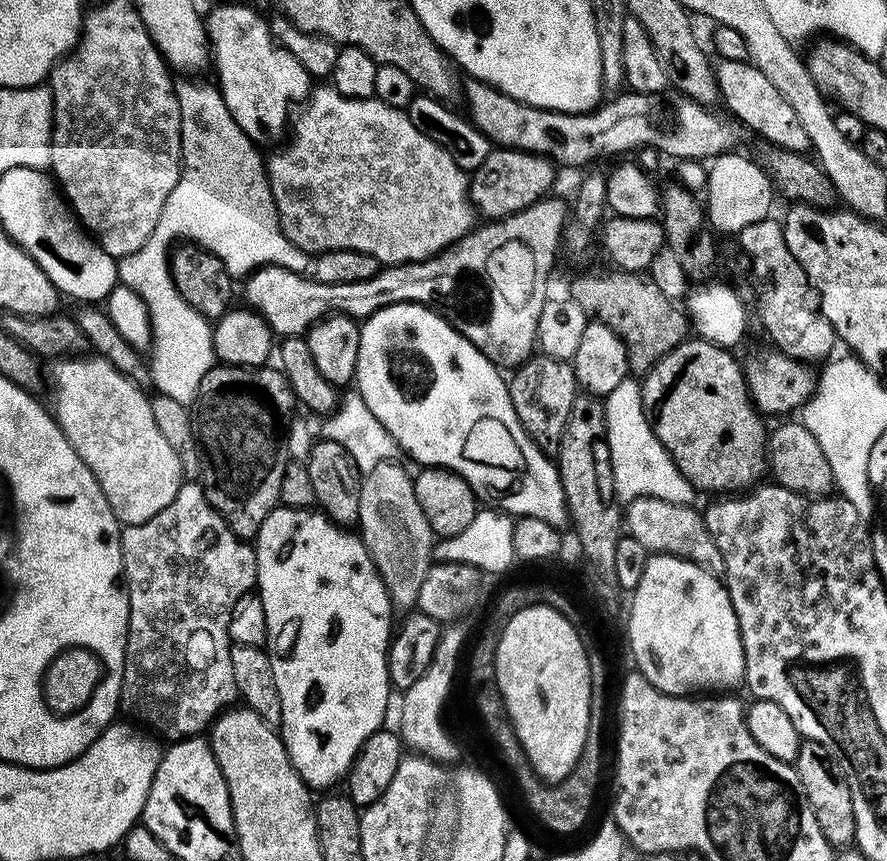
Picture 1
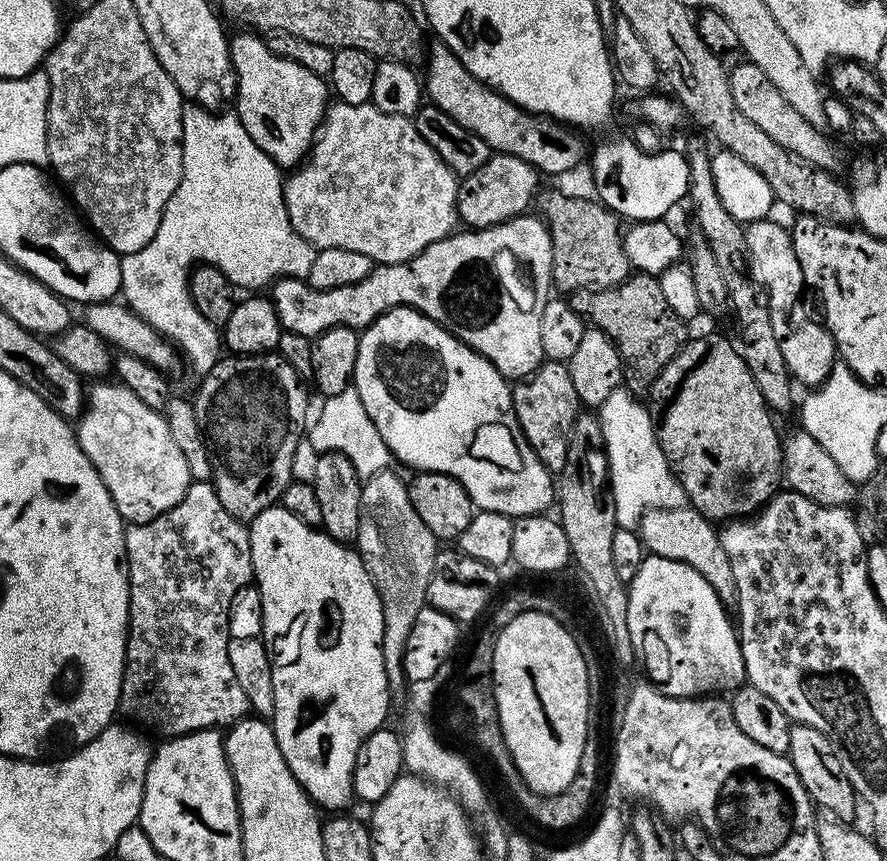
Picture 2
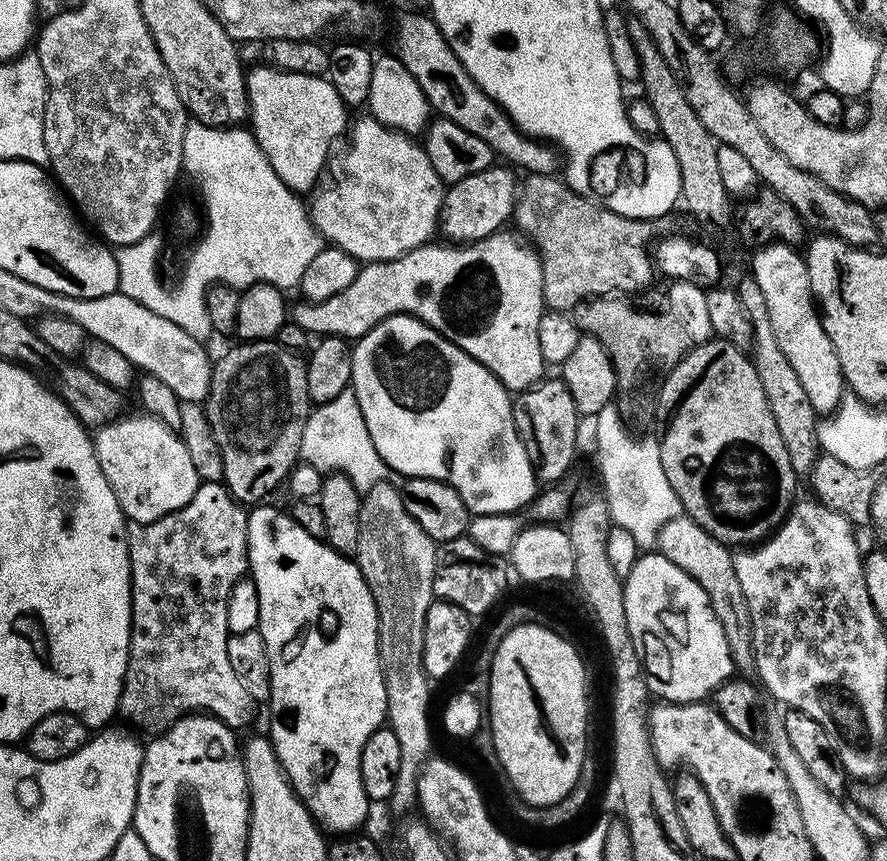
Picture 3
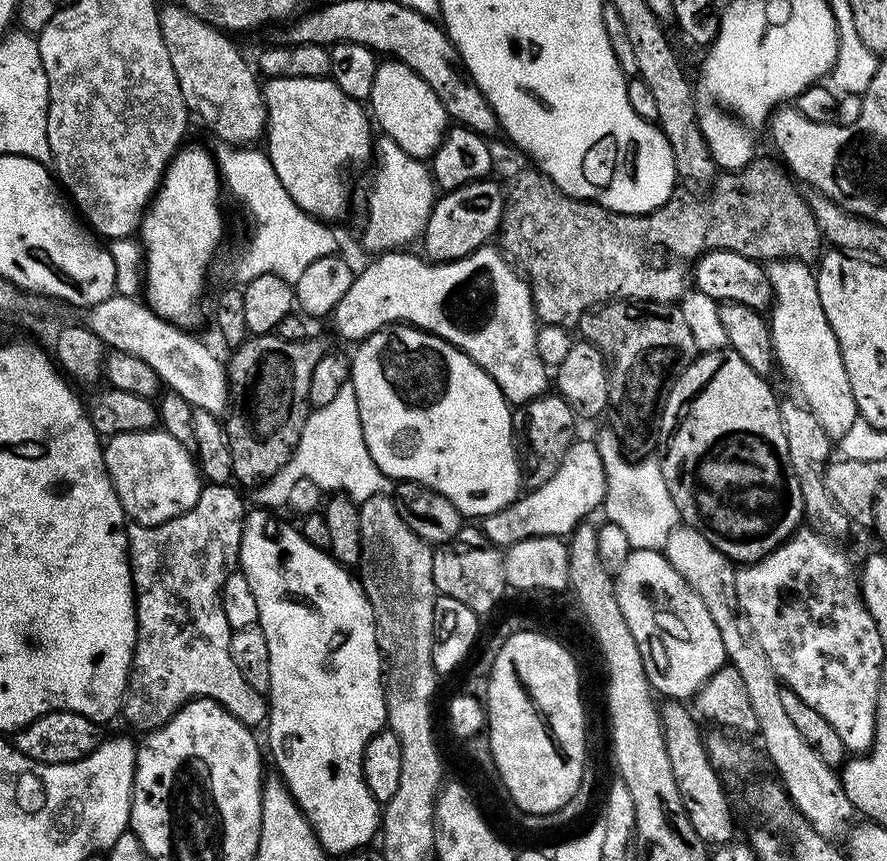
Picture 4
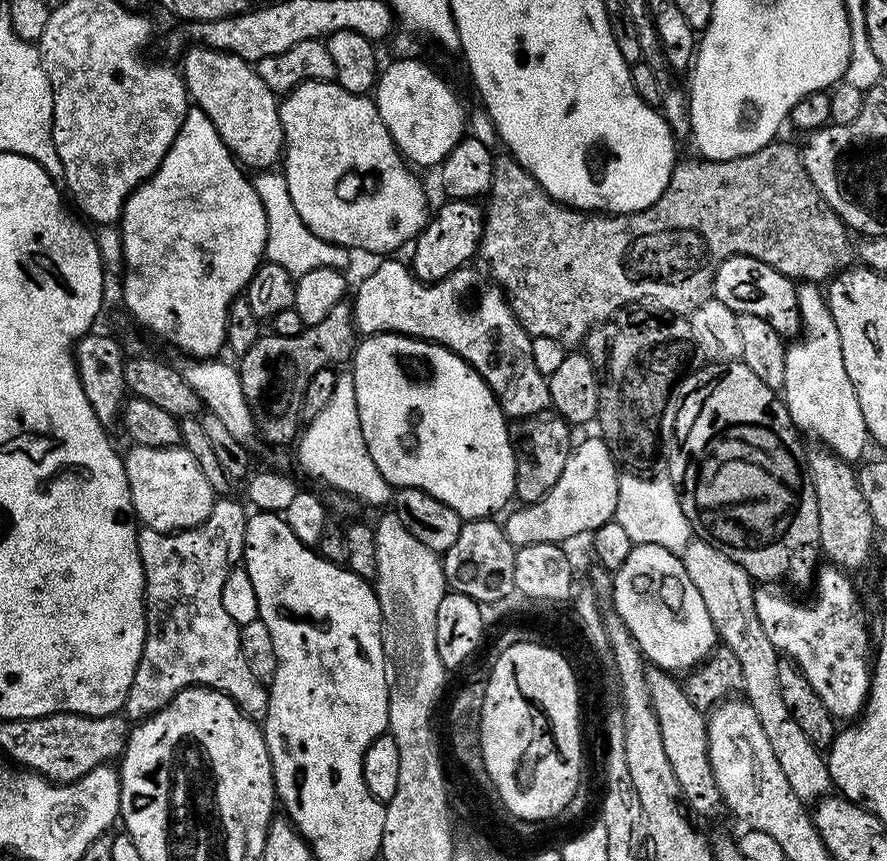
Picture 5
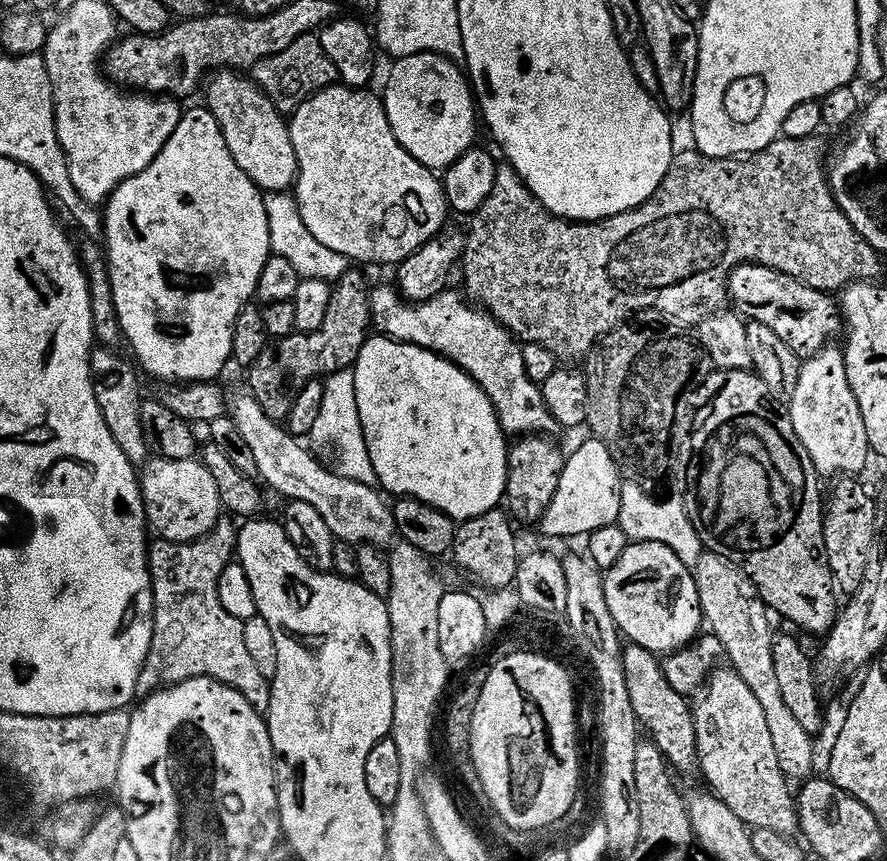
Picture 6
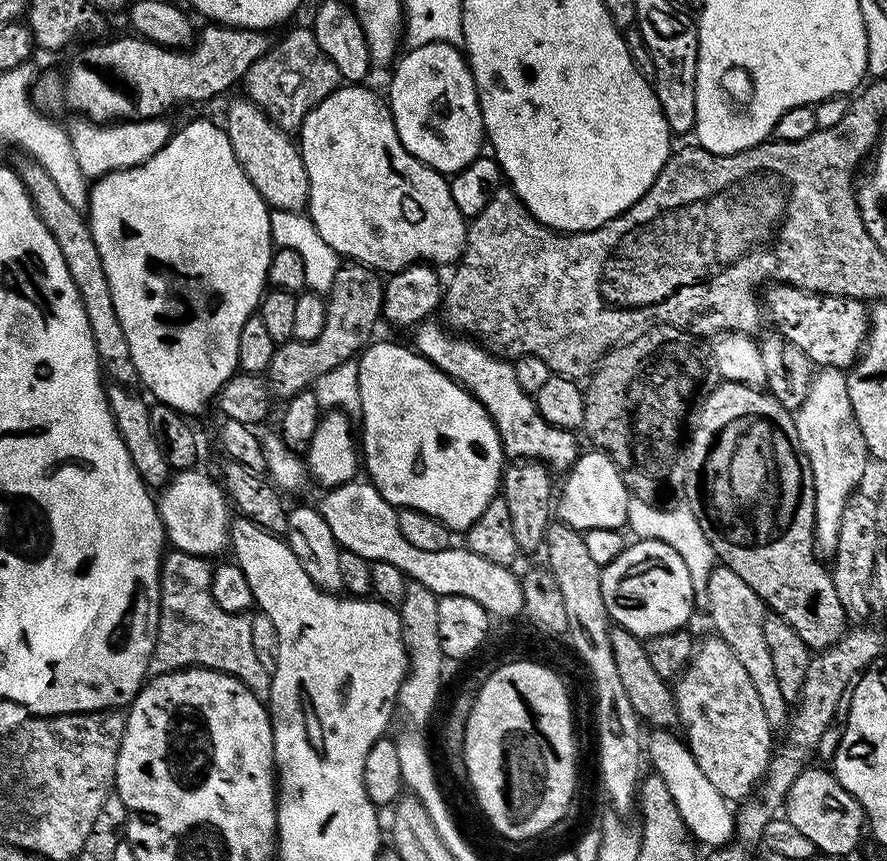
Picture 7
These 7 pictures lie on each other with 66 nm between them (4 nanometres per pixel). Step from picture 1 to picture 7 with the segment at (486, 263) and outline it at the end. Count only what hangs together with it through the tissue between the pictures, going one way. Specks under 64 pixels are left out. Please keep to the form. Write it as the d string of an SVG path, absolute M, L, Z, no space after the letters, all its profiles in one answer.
M432 323L416 325L415 351L426 357L435 368L442 370L442 374L449 376L454 383L462 385L484 407L500 436L505 457L539 460L556 474L567 473L569 468L575 466L577 458L582 455L582 447L576 441L577 433L550 426L550 422L538 414L535 399L522 390L522 386L518 386L513 361L485 348L475 339L461 338L447 327Z

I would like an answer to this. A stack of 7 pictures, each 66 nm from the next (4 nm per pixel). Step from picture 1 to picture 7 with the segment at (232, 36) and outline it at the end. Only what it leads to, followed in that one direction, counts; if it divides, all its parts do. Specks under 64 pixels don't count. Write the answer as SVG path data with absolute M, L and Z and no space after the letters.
M348 84L334 89L326 98L322 98L322 102L318 102L318 106L314 106L314 110L310 110L310 114L306 114L306 118L300 123L298 144L302 149L300 157L306 166L308 175L306 215L314 222L318 234L322 234L322 240L326 242L326 246L335 250L337 256L356 260L359 264L367 264L368 267L375 268L381 273L401 272L406 266L421 262L427 262L433 266L455 265L464 252L464 243L468 237L468 224L465 216L458 210L458 206L454 206L454 198L450 198L450 186L445 173L435 172L433 168L426 166L418 158L414 158L414 154L410 154L406 150L406 146L402 146L402 142L398 138L398 130L392 121L392 112L388 108L387 99L381 93L379 96L378 93L371 92L370 89L364 87L368 86Z

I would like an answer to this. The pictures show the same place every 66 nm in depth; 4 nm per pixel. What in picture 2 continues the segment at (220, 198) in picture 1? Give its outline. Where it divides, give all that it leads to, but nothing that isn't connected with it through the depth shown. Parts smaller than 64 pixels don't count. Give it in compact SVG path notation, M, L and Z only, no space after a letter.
M188 102L184 106L182 122L184 123L184 153L182 154L182 178L178 182L178 190L174 190L174 194L170 194L170 202L166 202L166 210L162 210L162 222L158 222L158 230L154 234L154 238L150 238L150 242L146 246L142 246L142 250L122 257L122 300L137 315L147 321L154 331L160 333L165 340L171 341L182 353L183 359L188 359L192 363L192 368L197 374L203 374L209 372L216 365L216 361L221 359L222 336L218 329L206 322L206 318L202 318L202 314L198 314L198 310L194 306L192 294L188 290L188 277L193 267L199 263L212 264L218 270L222 270L222 274L226 274L226 278L231 284L237 286L245 284L248 290L252 290L255 289L252 287L255 286L256 280L262 279L263 276L268 279L268 282L275 282L285 276L307 278L317 249L302 239L290 222L284 201L284 180L281 169L277 168L274 161L256 145L254 138L250 138L250 134L246 134L246 126L242 126L242 122L235 114L228 110L219 112L210 108L199 108L198 105Z

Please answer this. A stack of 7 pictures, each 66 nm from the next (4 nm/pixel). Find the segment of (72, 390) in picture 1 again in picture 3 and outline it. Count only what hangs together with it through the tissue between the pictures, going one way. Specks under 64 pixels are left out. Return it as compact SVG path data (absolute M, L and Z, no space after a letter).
M128 415L95 429L96 457L125 517L132 524L149 524L174 510L182 510L194 498L202 481L177 433L153 415Z

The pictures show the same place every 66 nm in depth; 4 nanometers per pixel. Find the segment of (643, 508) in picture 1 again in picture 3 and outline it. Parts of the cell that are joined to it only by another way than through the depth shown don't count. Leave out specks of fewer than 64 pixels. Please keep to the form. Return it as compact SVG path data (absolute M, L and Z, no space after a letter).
M686 515L676 516L661 527L655 547L660 555L670 558L674 566L686 570L686 574L690 574L698 582L698 586L706 590L706 598L710 598L710 606L718 622L722 622L722 634L726 634L733 665L737 669L755 669L750 610L746 610L746 594L742 594L738 574L734 574L733 549L702 530L698 522Z

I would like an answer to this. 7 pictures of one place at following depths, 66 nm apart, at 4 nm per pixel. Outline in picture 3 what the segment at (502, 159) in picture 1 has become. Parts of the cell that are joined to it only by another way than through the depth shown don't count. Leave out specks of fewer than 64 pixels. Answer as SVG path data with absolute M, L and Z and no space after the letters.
M493 166L470 174L470 178L462 178L462 182L447 185L440 207L439 235L445 241L465 245L501 231L507 225L504 223L512 220L512 209L516 207L518 176L516 180L515 175L511 167Z

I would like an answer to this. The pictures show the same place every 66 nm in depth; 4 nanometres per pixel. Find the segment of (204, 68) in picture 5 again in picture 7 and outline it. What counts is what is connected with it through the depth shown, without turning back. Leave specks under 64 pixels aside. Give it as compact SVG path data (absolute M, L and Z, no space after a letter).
M247 98L232 100L228 113L222 119L222 127L230 138L234 158L242 166L246 178L262 194L269 209L281 212L299 212L308 202L308 175L300 157L301 149L287 131L279 128L263 110Z

